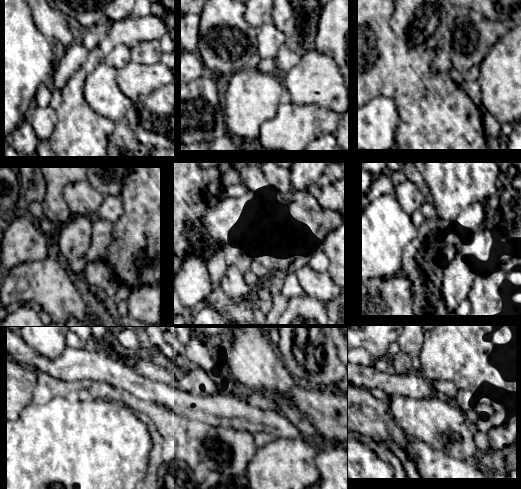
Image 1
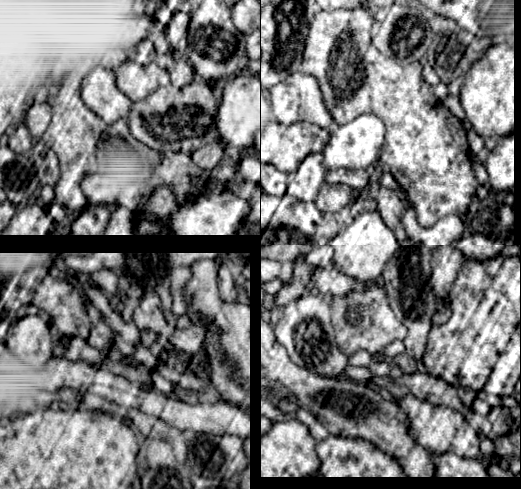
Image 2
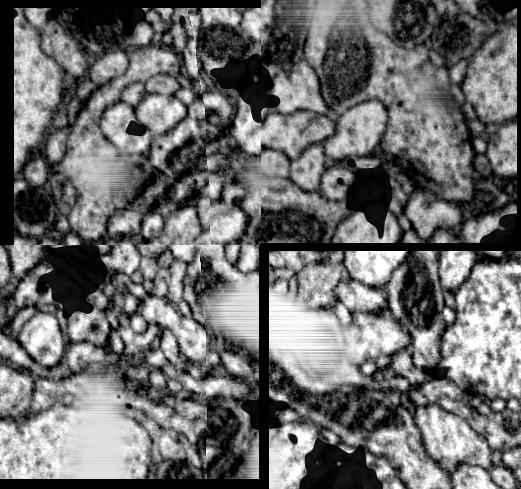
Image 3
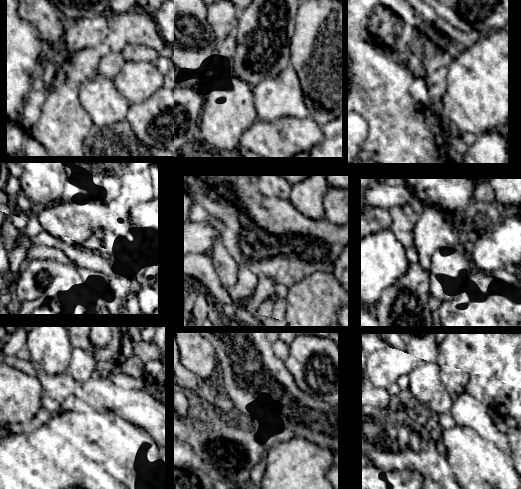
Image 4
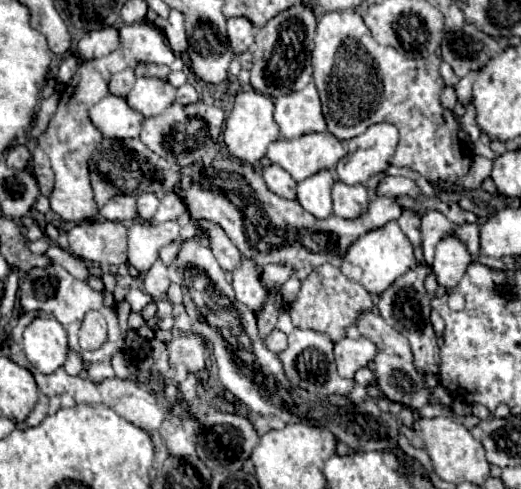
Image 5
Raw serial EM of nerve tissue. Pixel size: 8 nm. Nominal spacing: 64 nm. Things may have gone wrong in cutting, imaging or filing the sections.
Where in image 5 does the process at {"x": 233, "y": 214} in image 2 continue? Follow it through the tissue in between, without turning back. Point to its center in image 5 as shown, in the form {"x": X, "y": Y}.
{"x": 145, "y": 239}

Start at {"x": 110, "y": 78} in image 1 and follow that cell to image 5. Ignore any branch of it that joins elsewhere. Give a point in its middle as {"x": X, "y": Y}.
{"x": 113, "y": 115}

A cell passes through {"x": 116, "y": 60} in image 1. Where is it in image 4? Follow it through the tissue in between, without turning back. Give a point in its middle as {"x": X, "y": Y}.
{"x": 110, "y": 67}

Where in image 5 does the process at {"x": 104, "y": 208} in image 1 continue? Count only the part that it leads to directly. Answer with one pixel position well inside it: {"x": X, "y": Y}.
{"x": 148, "y": 205}

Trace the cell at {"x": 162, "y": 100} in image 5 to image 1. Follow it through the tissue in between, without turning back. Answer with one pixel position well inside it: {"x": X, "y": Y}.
{"x": 136, "y": 81}

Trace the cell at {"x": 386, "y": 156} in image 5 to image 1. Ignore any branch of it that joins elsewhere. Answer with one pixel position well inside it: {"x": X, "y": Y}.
{"x": 372, "y": 128}

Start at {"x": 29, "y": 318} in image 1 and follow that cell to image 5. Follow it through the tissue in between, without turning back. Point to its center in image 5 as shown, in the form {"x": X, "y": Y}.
{"x": 45, "y": 340}

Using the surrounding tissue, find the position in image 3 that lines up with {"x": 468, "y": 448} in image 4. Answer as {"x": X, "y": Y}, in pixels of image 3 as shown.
{"x": 444, "y": 428}

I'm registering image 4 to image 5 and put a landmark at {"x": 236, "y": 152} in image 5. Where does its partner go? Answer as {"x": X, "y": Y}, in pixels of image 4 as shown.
{"x": 214, "y": 140}

